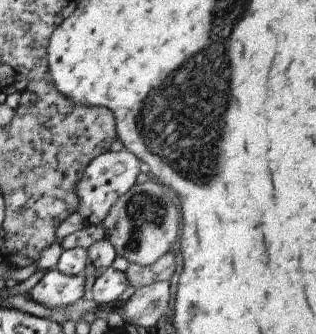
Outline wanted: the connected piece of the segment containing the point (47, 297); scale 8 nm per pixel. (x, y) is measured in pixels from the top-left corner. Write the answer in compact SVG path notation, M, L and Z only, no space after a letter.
M50 269L28 291L32 300L44 307L69 307L85 296L85 275L67 275Z

